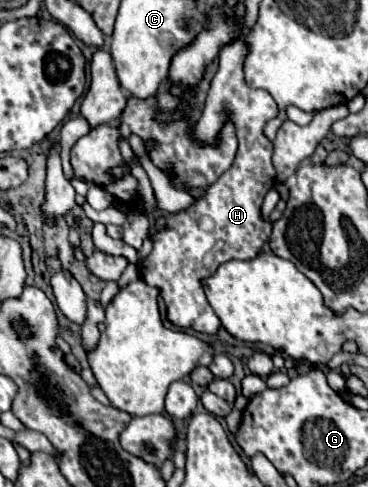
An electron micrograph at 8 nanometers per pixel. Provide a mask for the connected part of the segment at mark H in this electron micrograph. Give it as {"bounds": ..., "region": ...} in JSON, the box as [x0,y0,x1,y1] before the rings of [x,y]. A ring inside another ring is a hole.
{"bounds":[140,39,278,333],"region":[[[244,39],[230,43],[220,51],[220,69],[210,83],[210,91],[206,97],[206,105],[202,117],[198,119],[192,141],[202,145],[218,145],[218,133],[224,127],[224,121],[230,119],[234,123],[238,151],[232,167],[220,175],[218,181],[206,187],[204,195],[194,201],[188,209],[178,213],[170,213],[168,217],[158,217],[152,231],[152,253],[144,259],[140,273],[148,285],[160,287],[162,299],[168,305],[168,319],[178,327],[192,327],[200,333],[216,333],[220,329],[220,319],[210,307],[206,293],[202,289],[202,281],[218,269],[218,265],[230,259],[254,259],[268,235],[272,231],[270,221],[260,215],[260,207],[266,191],[274,185],[274,165],[272,165],[272,143],[262,133],[268,119],[278,115],[278,107],[274,99],[262,89],[250,89],[244,83],[242,63],[246,55]],[[210,215],[216,223],[214,231],[206,233],[198,229],[198,217]]]}

